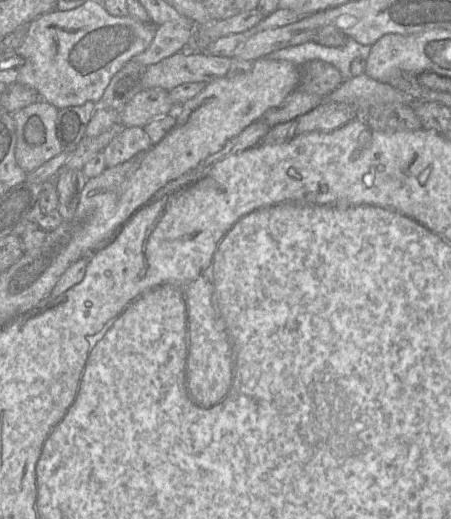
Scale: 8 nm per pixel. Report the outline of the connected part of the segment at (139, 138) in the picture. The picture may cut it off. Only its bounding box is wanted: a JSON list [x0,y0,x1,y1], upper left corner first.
[103,127,152,168]

